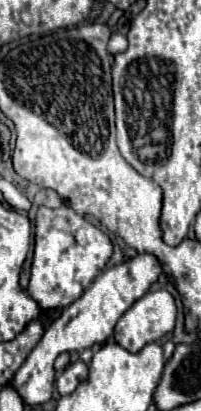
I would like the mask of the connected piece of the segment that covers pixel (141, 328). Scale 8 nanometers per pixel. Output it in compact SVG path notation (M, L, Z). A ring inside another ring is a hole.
M151 290L119 318L115 326L115 342L129 352L139 352L145 344L171 332L175 318L175 298L167 290Z

